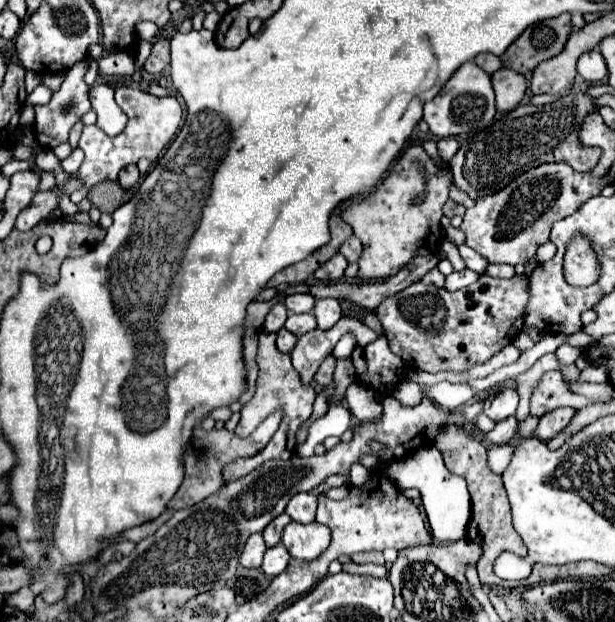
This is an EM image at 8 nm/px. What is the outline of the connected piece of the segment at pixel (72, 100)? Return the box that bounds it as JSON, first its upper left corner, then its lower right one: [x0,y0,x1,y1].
[35,61,91,149]

